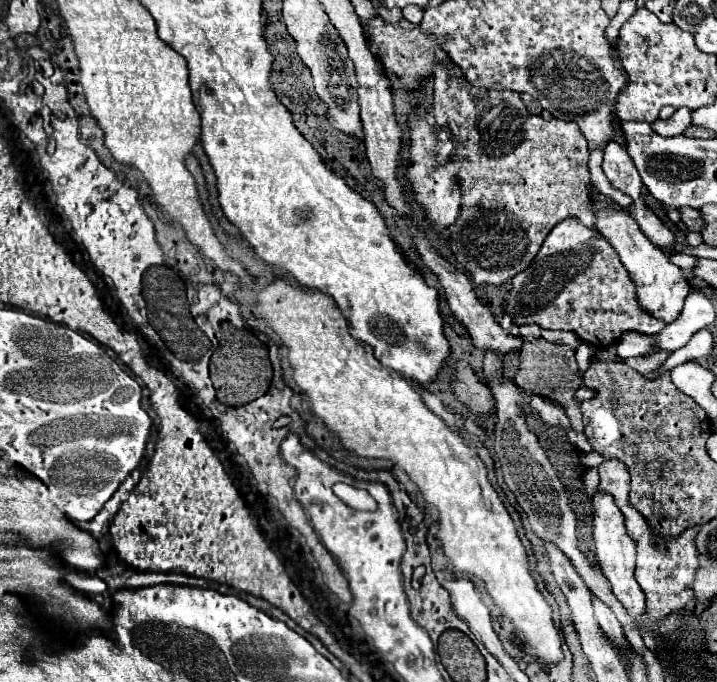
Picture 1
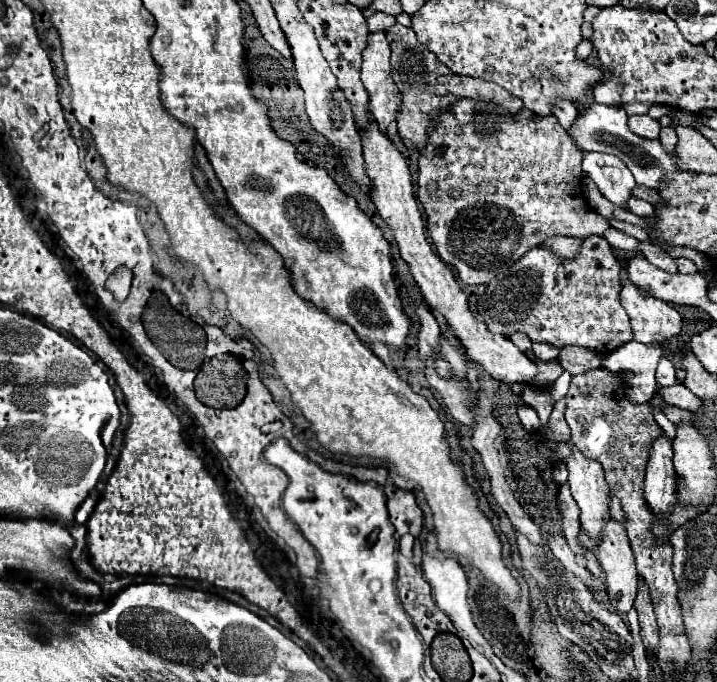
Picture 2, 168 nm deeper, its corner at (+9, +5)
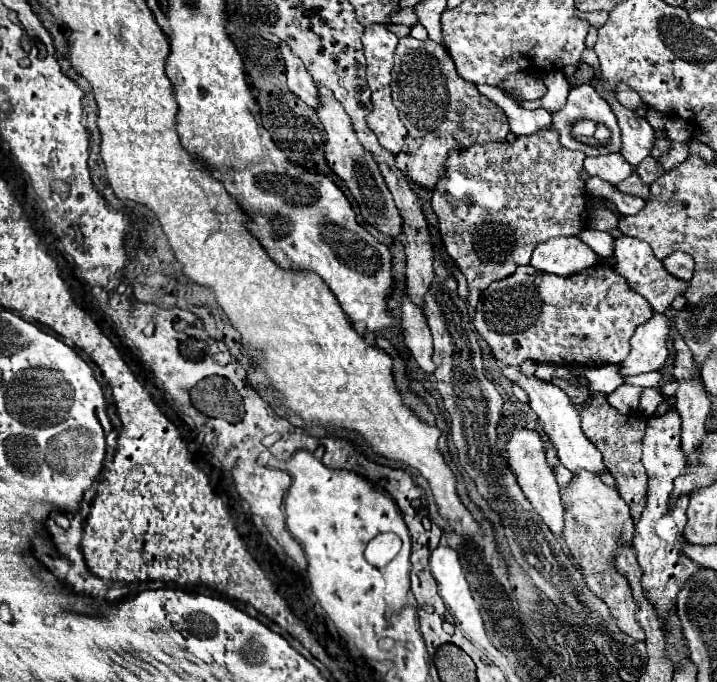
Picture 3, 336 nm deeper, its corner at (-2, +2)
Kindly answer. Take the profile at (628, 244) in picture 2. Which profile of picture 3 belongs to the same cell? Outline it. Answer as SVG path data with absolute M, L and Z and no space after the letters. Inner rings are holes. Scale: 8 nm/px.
M584 230L580 238L600 256L600 258L610 258L612 248L614 248L614 236L610 232L600 232L600 230Z

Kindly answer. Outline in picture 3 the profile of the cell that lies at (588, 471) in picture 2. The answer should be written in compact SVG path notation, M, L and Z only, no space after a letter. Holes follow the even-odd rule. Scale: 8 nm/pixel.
M498 362L500 372L514 384L518 384L528 396L530 396L530 408L536 412L538 420L544 424L544 432L550 436L550 440L554 442L556 450L558 450L558 458L560 462L572 472L578 474L578 470L588 470L594 474L602 474L606 472L606 466L602 462L602 454L598 452L598 448L584 436L582 428L580 428L580 416L574 408L574 404L570 402L570 398L566 396L566 392L562 392L558 386L554 386L552 382L540 380L536 376L524 376L520 372L520 366L510 366L510 364L502 364Z

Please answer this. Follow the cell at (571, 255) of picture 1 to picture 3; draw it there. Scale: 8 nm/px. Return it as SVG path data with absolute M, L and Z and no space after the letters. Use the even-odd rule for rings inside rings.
M600 262L572 276L554 276L534 266L518 266L518 270L502 280L492 282L476 306L474 326L492 348L492 356L500 362L520 366L526 358L534 362L552 362L556 366L604 366L620 364L630 354L630 338L644 320L652 316L652 306L636 294L628 280L608 262Z

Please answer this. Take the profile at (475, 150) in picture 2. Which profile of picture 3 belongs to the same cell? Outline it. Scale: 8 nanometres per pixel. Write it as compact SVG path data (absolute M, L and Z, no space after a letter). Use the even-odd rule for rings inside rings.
M544 128L532 136L520 136L514 142L486 142L486 144L474 144L470 148L458 148L452 150L444 162L444 176L438 180L436 188L434 188L434 196L432 196L432 208L438 216L438 224L440 224L440 234L442 234L442 242L446 246L446 252L450 254L450 258L458 264L460 272L466 276L468 280L468 288L470 290L486 290L492 282L502 280L506 276L510 276L520 264L528 264L530 256L534 252L534 248L540 242L546 242L552 236L578 236L580 232L588 230L588 194L586 194L586 186L584 186L584 158L586 154L580 154L578 150L568 150L566 146L560 144L560 132L552 130L552 128Z

